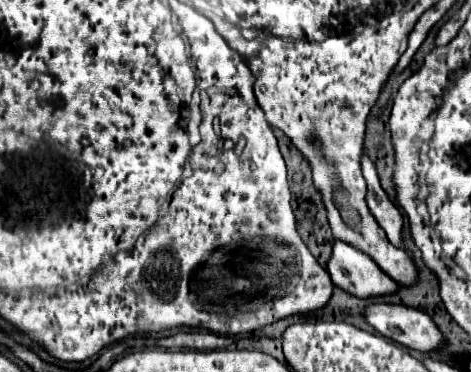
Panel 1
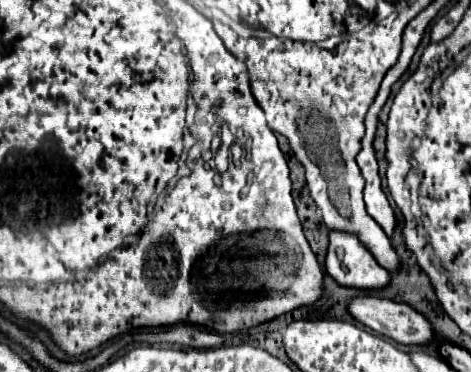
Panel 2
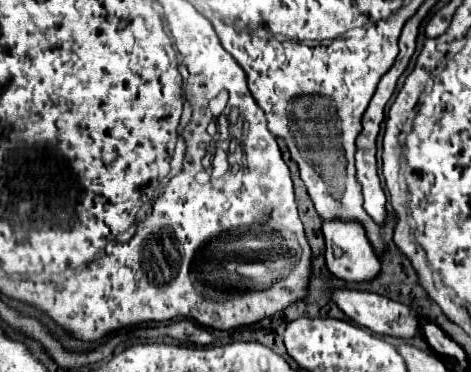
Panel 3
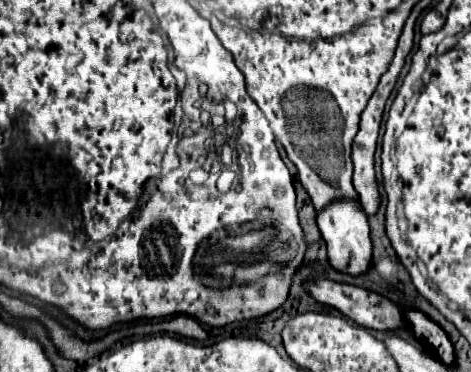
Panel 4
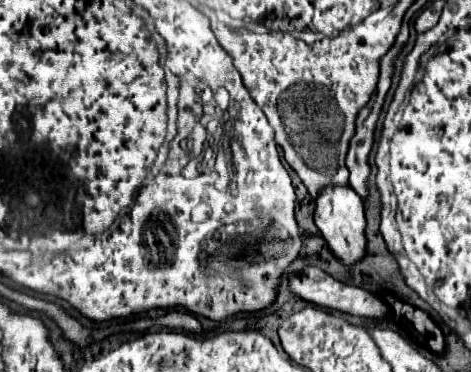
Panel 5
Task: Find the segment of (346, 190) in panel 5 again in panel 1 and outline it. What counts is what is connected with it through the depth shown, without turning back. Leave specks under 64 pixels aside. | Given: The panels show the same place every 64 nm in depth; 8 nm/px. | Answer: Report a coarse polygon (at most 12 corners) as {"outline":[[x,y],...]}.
{"outline":[[334,242],[328,274],[358,298],[392,294],[398,284],[370,256]]}

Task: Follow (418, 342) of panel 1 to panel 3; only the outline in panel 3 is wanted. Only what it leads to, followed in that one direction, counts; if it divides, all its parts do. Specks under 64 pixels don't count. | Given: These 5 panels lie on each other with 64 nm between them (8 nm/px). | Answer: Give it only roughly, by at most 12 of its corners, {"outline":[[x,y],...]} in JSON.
{"outline":[[350,288],[332,302],[374,334],[412,338],[418,316],[386,296]]}

